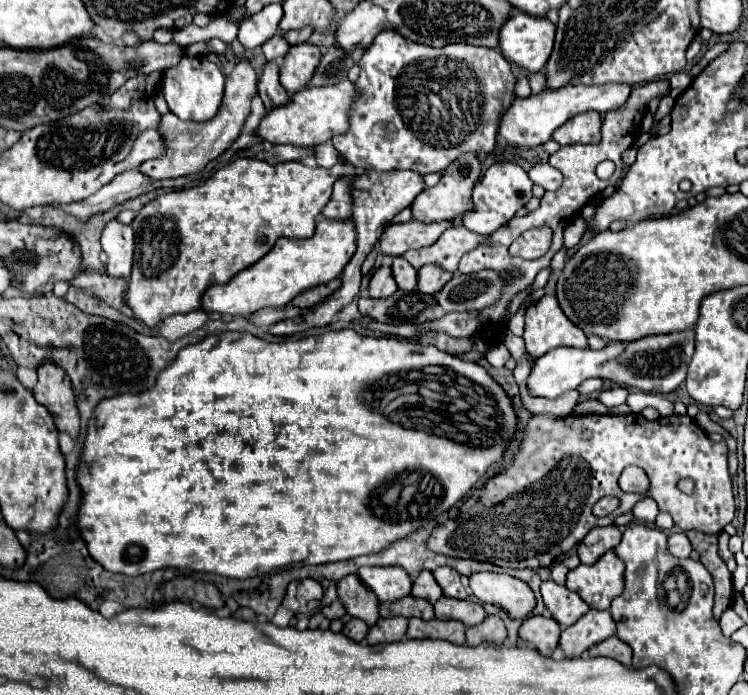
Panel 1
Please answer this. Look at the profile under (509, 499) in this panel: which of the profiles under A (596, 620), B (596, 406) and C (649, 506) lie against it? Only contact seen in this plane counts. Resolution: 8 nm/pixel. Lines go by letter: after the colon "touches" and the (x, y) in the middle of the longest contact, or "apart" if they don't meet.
A: apart
B: touches (590, 414)
C: touches (654, 500)

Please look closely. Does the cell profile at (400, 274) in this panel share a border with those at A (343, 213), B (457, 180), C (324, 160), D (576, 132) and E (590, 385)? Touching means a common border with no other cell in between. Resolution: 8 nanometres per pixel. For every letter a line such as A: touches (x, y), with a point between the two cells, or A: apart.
A: apart
B: apart
C: apart
D: apart
E: apart

